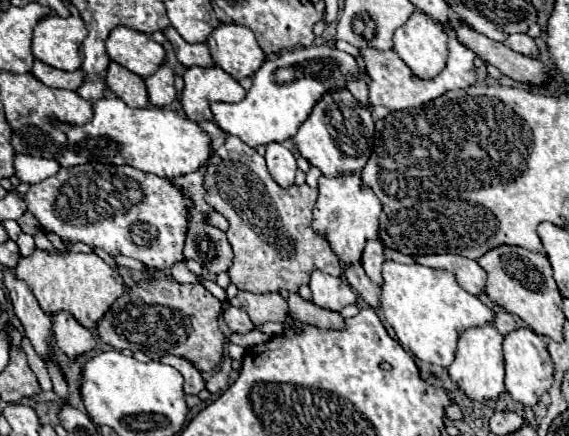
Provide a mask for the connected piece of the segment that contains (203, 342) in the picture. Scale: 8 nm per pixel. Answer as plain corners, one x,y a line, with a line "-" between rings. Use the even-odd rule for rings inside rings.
163,275
163,277
153,277
147,281
135,283
127,293
123,293
111,309
103,315
103,319
97,323
97,333
99,339
113,349
119,351
143,351
149,359
159,359
163,355
177,355
187,361
191,361
201,373
211,373
219,367
221,357
223,357
223,345
225,345
225,335
219,331
219,319
221,315
221,301
215,299
201,283
177,283
173,275

